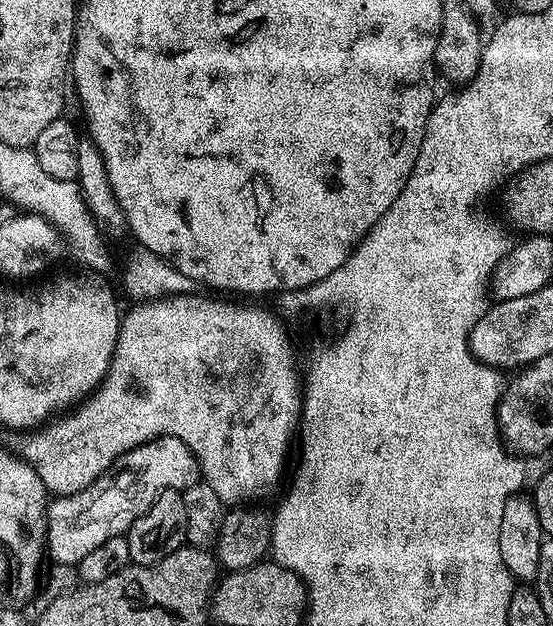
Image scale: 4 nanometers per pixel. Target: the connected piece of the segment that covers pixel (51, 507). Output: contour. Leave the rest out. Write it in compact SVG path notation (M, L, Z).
M154 438L152 442L142 442L129 452L125 452L115 463L100 475L95 482L89 484L81 492L76 494L61 494L52 497L47 503L47 532L45 537L45 550L55 562L60 562L63 566L78 567L81 560L92 548L97 548L97 544L102 544L104 540L118 538L126 535L134 522L139 519L151 506L151 501L155 499L163 490L178 490L180 492L200 481L199 464L191 454L191 449L181 440L176 438Z

